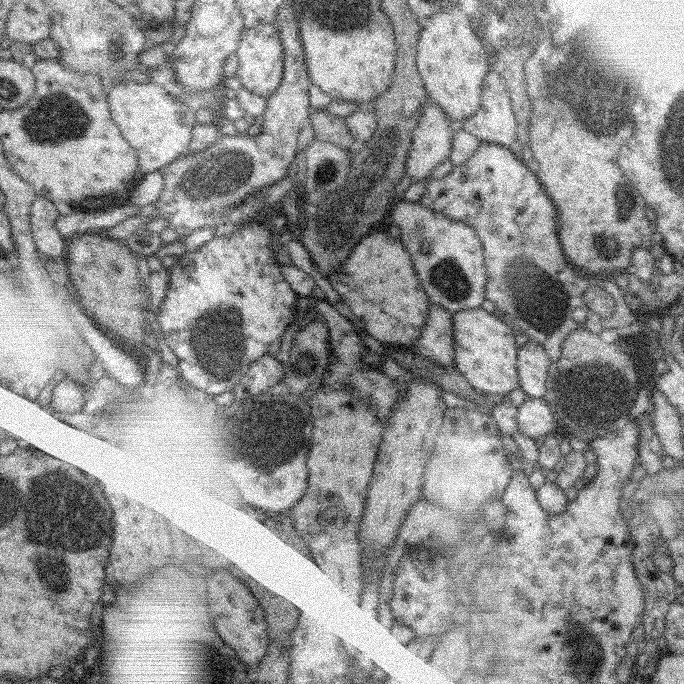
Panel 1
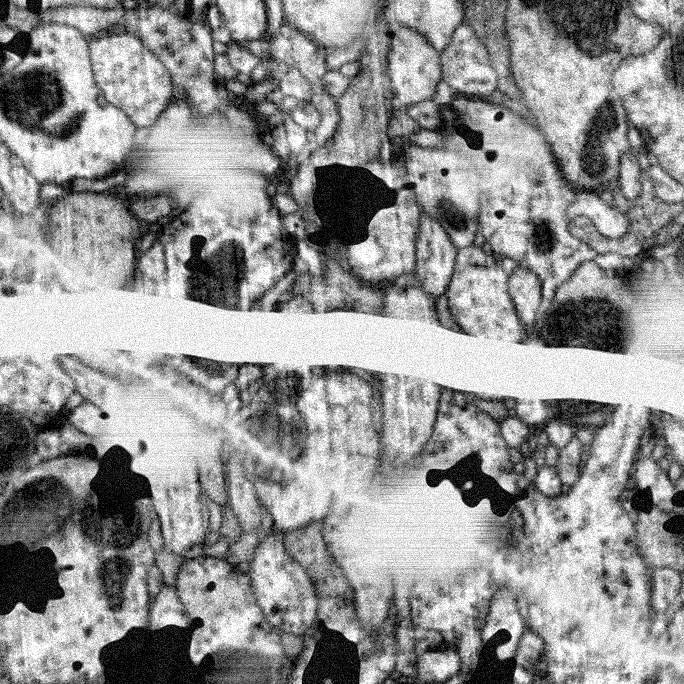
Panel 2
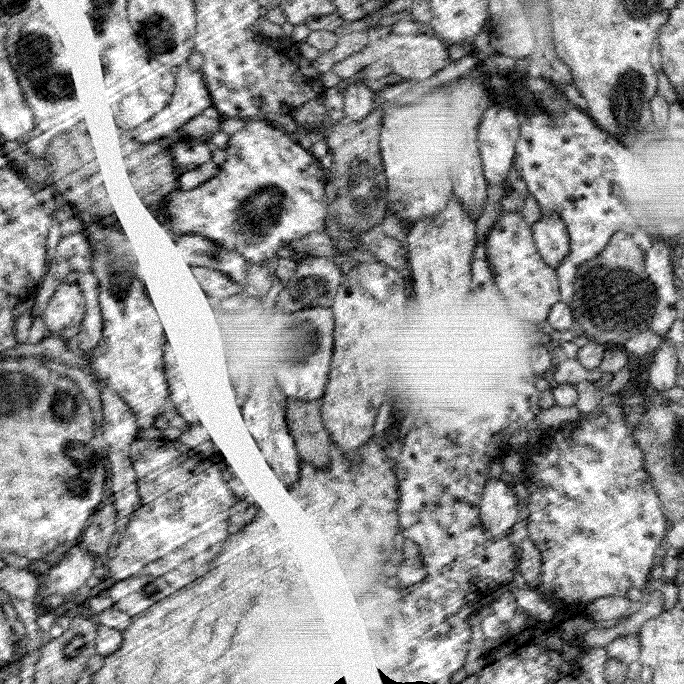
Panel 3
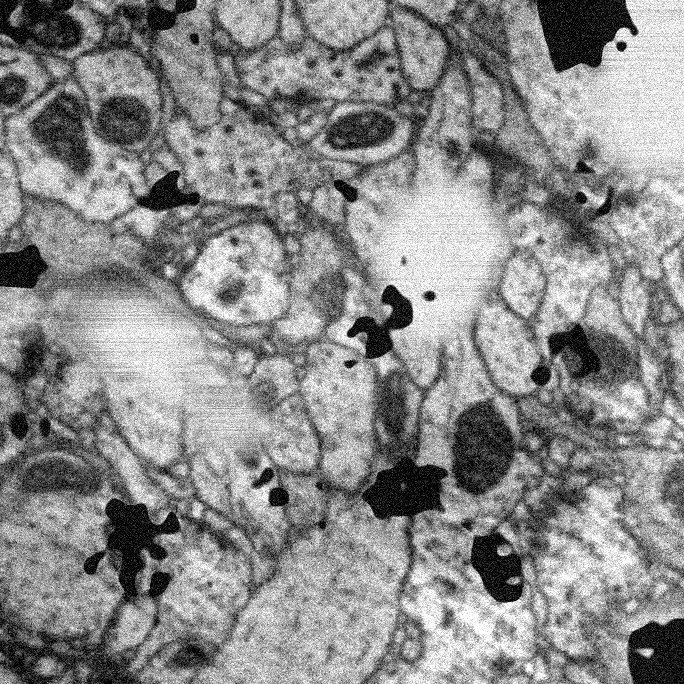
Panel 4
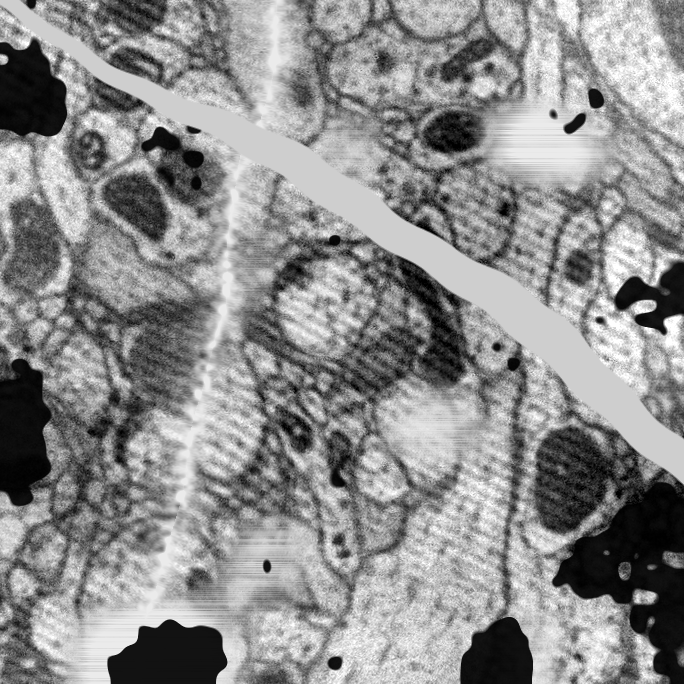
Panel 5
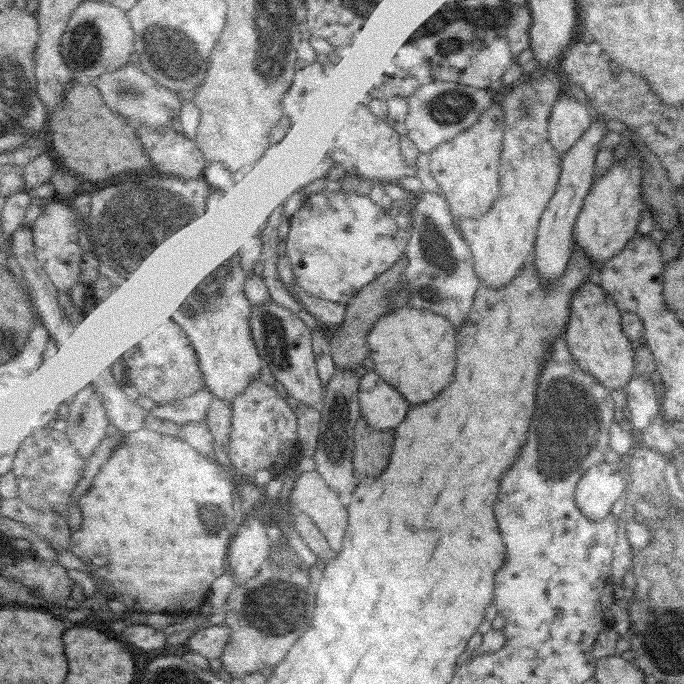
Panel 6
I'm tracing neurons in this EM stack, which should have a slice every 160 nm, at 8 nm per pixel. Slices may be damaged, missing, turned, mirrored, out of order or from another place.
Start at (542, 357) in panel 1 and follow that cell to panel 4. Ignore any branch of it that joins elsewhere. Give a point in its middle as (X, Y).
(525, 282)

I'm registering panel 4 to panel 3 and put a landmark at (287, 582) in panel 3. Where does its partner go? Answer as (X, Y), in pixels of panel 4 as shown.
(322, 647)

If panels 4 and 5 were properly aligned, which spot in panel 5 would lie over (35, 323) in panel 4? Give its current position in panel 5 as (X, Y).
(114, 385)

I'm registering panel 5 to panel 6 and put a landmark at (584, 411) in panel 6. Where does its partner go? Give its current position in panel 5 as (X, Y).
(588, 467)

